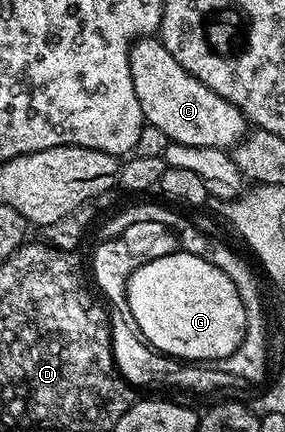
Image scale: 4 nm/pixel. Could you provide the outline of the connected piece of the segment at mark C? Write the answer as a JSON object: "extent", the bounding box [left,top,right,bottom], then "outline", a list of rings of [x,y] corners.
{"extent":[130,36,248,149],"outline":[[[157,36],[139,37],[131,44],[130,74],[145,124],[154,125],[171,142],[226,149],[247,132],[248,122],[241,111],[184,71]]]}

